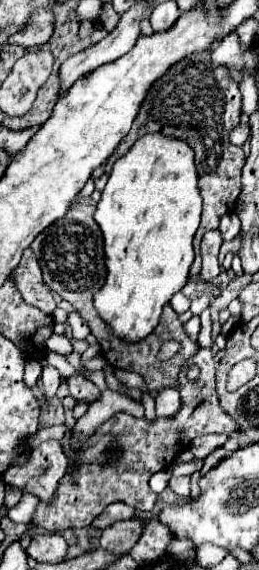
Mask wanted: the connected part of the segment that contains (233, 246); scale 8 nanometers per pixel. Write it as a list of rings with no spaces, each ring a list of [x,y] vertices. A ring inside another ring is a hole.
[[[237,235],[233,240],[231,241],[223,241],[220,251],[219,251],[219,257],[218,260],[220,262],[220,265],[222,266],[222,263],[225,259],[225,255],[229,252],[232,252],[234,255],[238,254],[238,251],[240,249],[241,245],[241,235]]]

